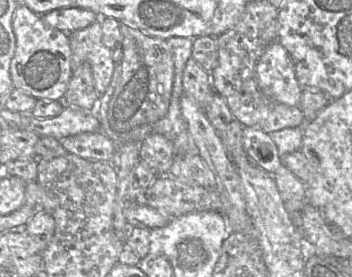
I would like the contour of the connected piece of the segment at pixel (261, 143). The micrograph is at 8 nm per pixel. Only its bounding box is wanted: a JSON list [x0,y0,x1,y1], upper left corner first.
[243,127,283,174]

